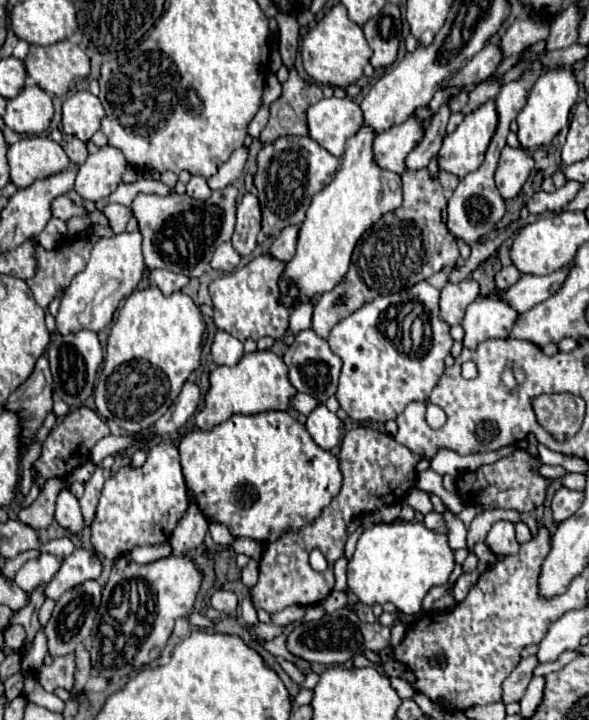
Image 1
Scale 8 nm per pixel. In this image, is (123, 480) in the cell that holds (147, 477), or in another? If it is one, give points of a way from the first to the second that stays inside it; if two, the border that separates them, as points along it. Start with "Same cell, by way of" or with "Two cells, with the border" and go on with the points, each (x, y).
Same cell, by way of (147, 481), (132, 486)

